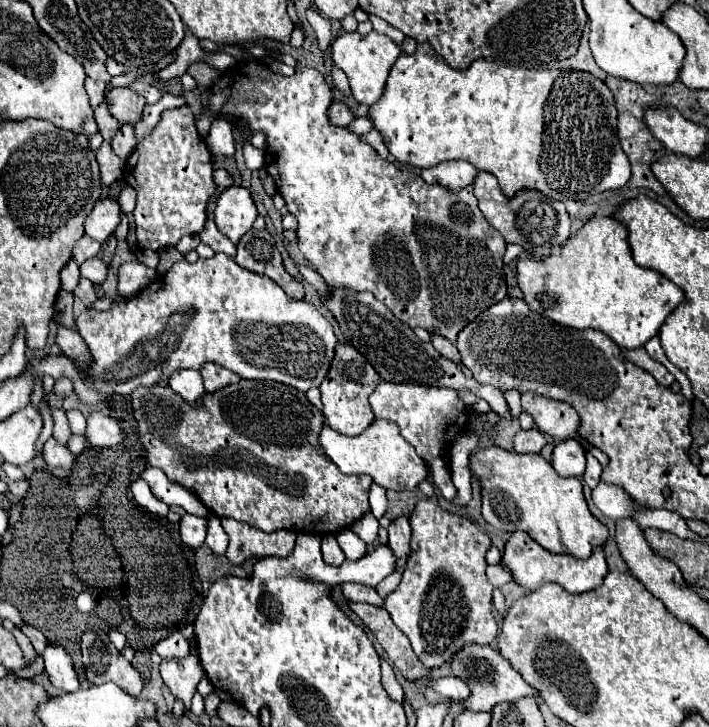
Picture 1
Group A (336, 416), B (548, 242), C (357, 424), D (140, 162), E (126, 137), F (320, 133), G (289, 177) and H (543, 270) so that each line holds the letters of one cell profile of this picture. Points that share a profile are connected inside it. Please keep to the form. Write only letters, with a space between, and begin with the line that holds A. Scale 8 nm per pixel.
A C
B
D
E
F G
H

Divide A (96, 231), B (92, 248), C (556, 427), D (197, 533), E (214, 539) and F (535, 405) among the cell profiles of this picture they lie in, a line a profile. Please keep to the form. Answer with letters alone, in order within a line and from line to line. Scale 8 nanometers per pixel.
A
B
C F
D
E

